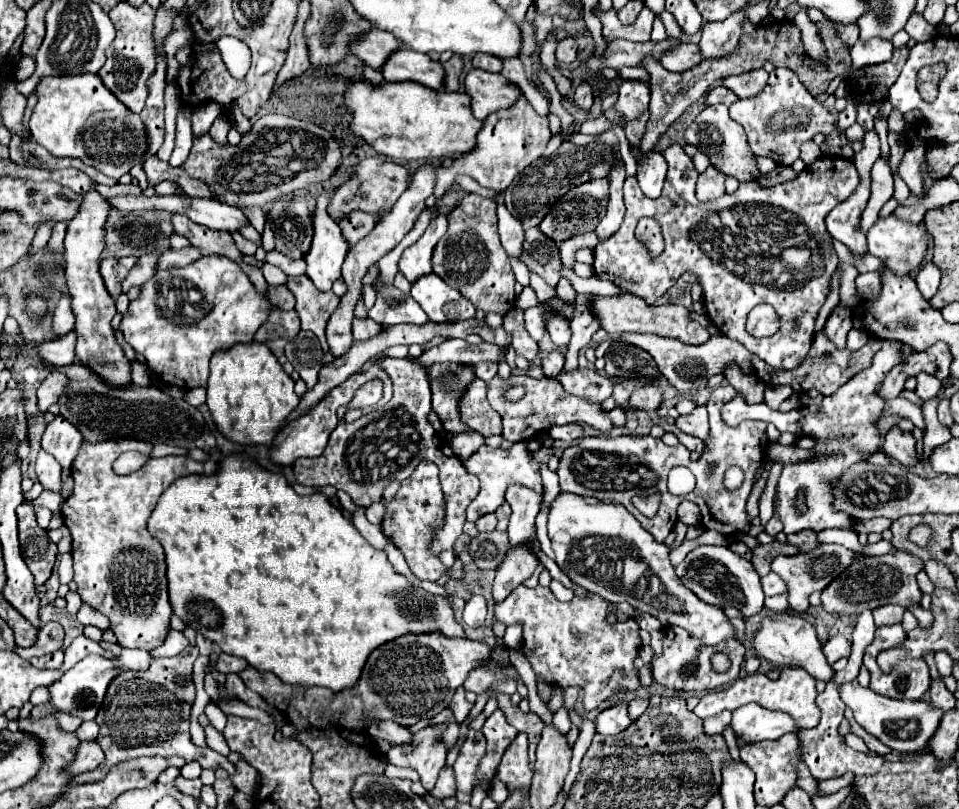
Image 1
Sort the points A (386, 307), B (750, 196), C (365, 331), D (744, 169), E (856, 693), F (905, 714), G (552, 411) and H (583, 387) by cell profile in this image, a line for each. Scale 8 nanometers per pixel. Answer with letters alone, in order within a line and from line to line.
A
B
C
D
E F
G
H

